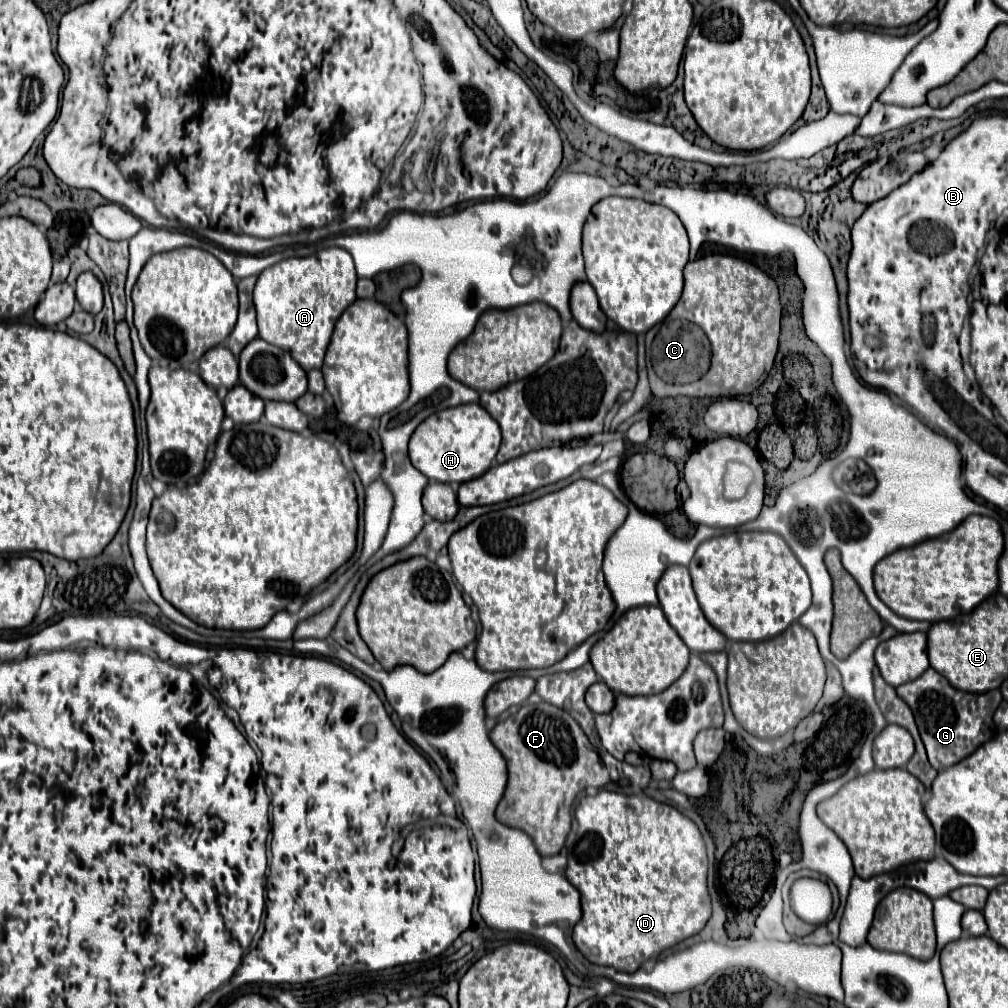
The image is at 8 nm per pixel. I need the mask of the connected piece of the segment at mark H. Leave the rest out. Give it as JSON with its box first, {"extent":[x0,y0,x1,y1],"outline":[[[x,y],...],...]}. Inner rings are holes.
{"extent":[408,404,500,482],"outline":[[[460,404],[428,416],[414,430],[408,456],[429,480],[438,482],[468,482],[482,476],[490,466],[500,446],[500,426],[480,404]]]}

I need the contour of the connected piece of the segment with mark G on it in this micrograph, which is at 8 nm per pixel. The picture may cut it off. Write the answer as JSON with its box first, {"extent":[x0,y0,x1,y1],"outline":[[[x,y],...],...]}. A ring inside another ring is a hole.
{"extent":[896,668,1002,770],"outline":[[[928,668],[920,678],[898,686],[896,692],[914,712],[918,732],[928,752],[928,760],[936,770],[948,768],[966,758],[994,734],[992,716],[1002,702],[1002,694],[998,690],[990,690],[986,694],[962,692],[950,686],[950,682],[934,668]]]}

